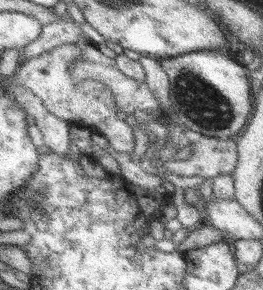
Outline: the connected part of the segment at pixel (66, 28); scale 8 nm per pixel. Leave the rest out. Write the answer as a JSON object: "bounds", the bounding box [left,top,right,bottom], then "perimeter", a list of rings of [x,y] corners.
{"bounds":[20,18,83,63],"perimeter":[[[63,18],[55,23],[42,26],[37,39],[20,50],[20,63],[33,58],[39,58],[43,53],[52,51],[53,48],[66,44],[75,44],[83,38],[83,32],[77,23]]]}

